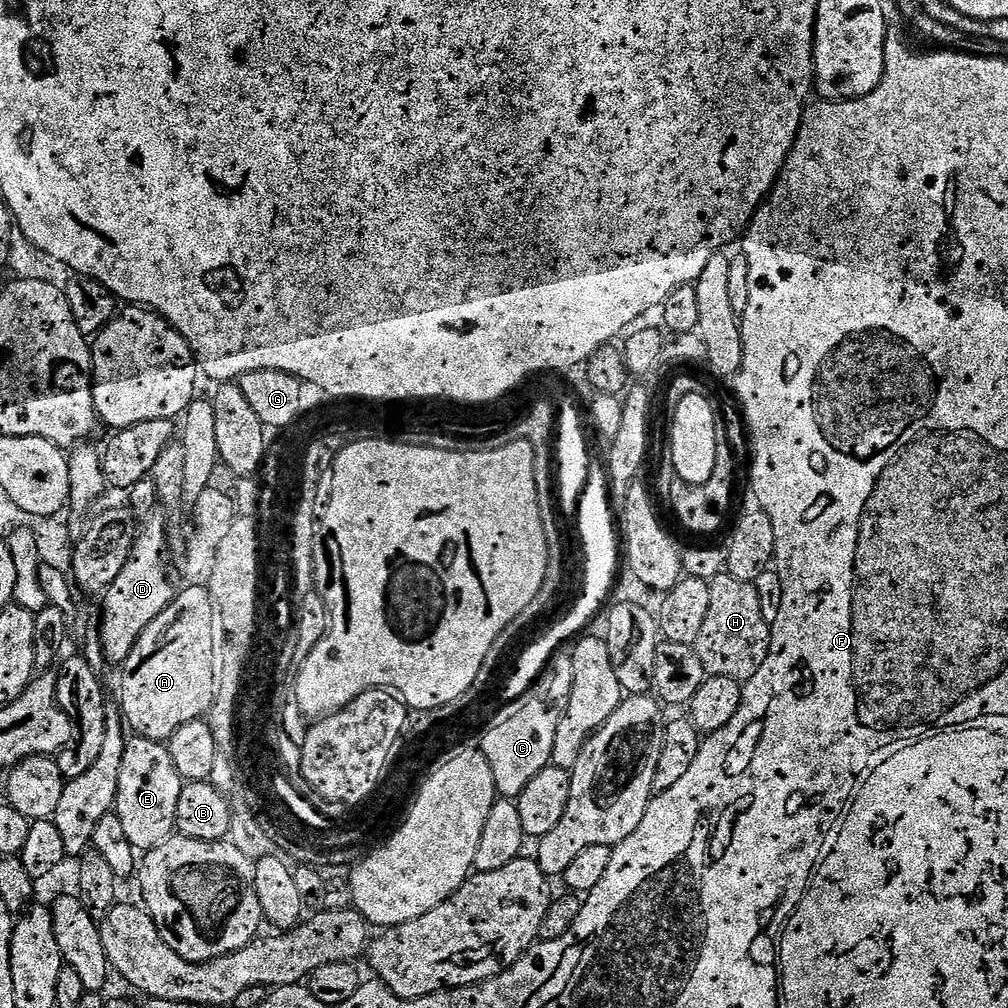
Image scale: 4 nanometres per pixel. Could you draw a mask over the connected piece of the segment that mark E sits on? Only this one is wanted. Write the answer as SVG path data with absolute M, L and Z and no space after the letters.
M133 735L122 754L114 812L122 822L126 838L136 850L156 848L177 831L178 800L186 781L175 768L167 743Z

